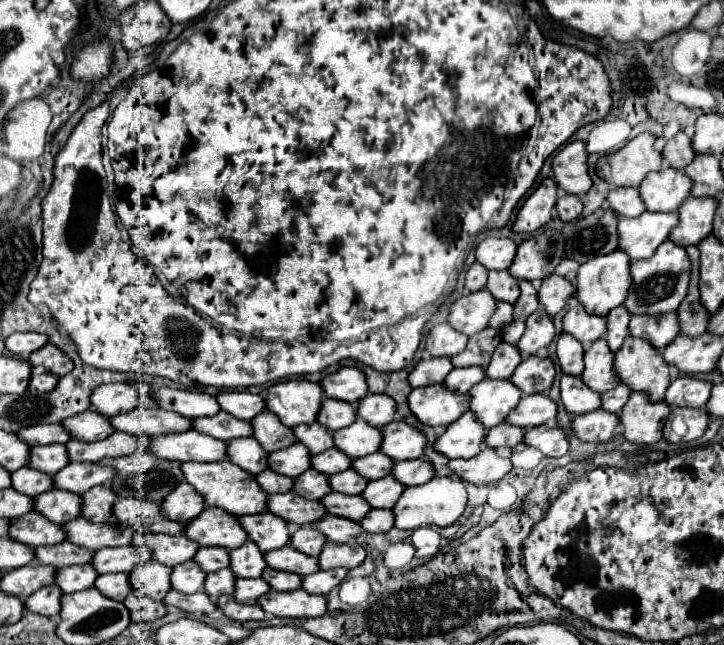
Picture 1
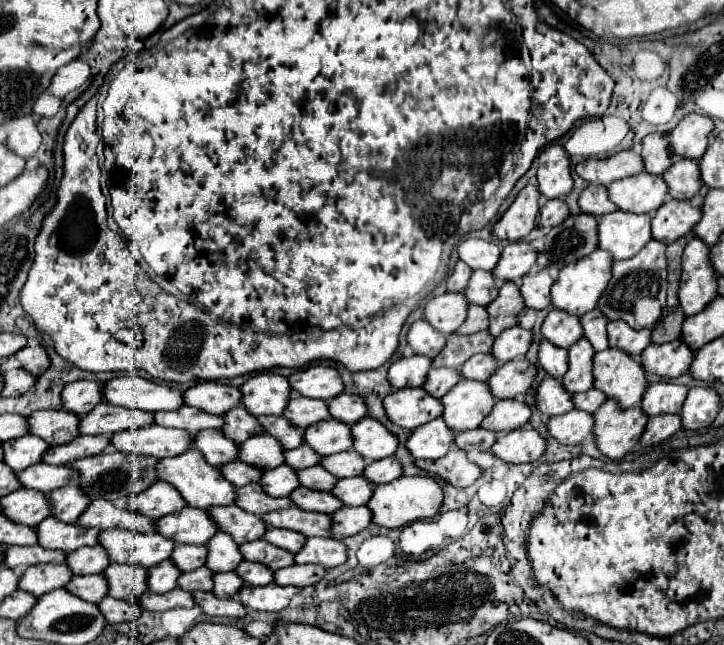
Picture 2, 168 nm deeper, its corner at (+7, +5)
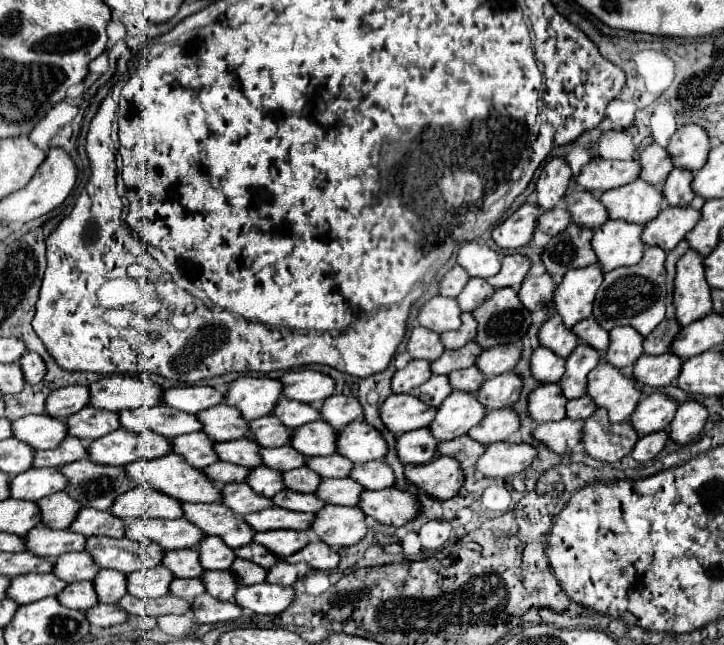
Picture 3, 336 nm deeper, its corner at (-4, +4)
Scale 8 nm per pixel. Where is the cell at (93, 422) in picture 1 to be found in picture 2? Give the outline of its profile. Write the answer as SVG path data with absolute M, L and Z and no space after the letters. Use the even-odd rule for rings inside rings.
M36 411L28 417L28 427L32 435L42 437L50 447L62 445L78 437L80 417L68 411Z

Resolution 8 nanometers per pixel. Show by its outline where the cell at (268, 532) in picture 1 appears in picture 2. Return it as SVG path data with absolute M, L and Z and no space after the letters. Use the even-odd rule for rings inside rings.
M236 505L212 507L212 509L208 509L208 515L218 525L218 529L232 535L232 539L238 545L256 541L266 531L266 525L262 519L258 519L258 515L246 513L244 509L240 509Z

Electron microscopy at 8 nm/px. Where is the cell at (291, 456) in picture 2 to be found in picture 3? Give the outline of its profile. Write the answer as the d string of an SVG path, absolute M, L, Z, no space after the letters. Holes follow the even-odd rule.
M287 446L287 448L261 448L261 458L263 458L265 466L281 470L281 472L301 468L307 462L307 458L291 446Z

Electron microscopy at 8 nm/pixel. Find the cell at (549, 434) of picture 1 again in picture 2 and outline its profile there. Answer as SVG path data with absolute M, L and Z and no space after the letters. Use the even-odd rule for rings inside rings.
M522 427L504 435L498 435L496 443L492 445L492 455L504 463L530 463L538 461L546 449L544 439L532 429Z

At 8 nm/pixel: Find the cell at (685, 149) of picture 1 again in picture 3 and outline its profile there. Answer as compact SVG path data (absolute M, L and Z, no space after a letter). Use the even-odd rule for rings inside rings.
M655 142L641 152L639 162L641 162L641 176L639 178L647 180L655 186L661 186L667 180L669 172L675 168L669 152Z

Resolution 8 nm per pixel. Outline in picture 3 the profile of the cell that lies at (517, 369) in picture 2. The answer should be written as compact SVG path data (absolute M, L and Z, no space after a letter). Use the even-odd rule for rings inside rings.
M505 372L503 376L487 378L483 382L483 388L479 388L477 396L487 404L489 410L495 408L507 408L513 406L523 390L523 378L515 372Z

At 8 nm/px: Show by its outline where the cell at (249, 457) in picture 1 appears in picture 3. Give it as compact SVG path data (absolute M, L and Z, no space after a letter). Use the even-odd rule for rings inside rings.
M191 432L173 438L175 452L183 454L185 460L195 468L207 468L215 462L219 462L219 456L215 454L215 442L205 432Z

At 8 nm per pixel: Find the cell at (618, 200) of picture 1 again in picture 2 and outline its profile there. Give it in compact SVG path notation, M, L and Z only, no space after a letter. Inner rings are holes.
M588 185L578 197L578 207L582 213L594 215L594 217L616 211L614 203L608 199L606 187L602 187L602 185Z

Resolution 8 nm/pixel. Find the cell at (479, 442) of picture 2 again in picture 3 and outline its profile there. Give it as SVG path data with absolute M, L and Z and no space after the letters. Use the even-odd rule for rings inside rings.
M459 436L455 440L447 440L447 442L439 444L439 454L457 458L461 462L467 460L467 458L477 460L485 450L487 450L487 444L481 444L481 442L473 440L471 436Z

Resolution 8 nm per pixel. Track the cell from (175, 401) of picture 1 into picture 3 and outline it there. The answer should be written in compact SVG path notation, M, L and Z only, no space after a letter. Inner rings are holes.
M107 376L91 388L91 406L121 412L143 406L161 406L163 404L163 388L153 382L143 382L135 376Z

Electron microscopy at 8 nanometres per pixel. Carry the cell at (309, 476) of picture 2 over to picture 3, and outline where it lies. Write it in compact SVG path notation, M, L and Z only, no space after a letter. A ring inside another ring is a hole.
M307 466L295 468L291 472L283 472L283 480L285 480L289 490L303 492L303 494L315 492L319 488L319 484L321 484L321 478L315 476L315 472L311 468L307 468Z

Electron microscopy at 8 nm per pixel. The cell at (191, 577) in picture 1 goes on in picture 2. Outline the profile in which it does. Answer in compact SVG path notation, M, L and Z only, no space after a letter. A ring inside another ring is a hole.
M170 559L164 563L158 563L156 567L148 567L148 591L152 593L168 593L176 587L176 579L180 577L180 571L174 567Z

